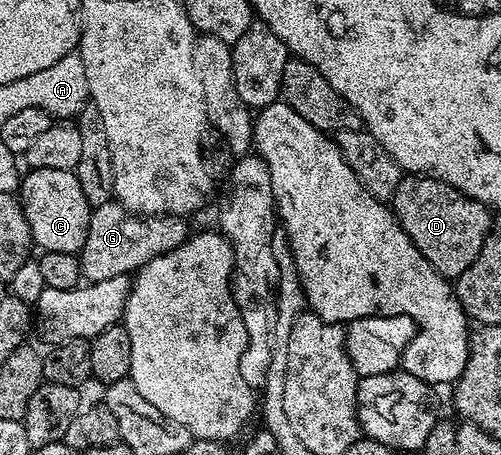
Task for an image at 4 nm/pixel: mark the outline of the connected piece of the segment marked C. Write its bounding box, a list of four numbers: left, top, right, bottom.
[18,167,92,253]

